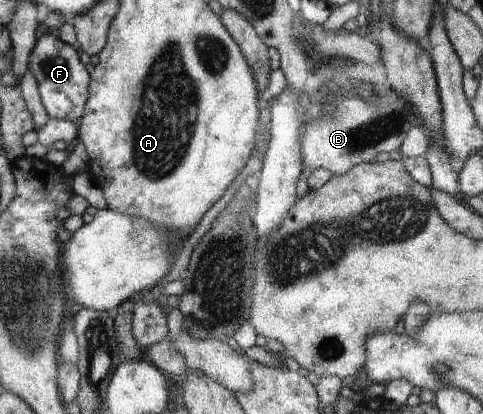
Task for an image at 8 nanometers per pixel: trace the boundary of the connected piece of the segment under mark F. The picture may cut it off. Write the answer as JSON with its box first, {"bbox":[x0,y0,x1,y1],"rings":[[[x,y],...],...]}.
{"bbox":[28,30,91,124],"rings":[[[50,30],[39,35],[28,62],[29,73],[35,77],[46,113],[51,119],[75,124],[83,116],[91,80],[90,73],[77,53],[70,44],[63,42],[55,31]]]}

